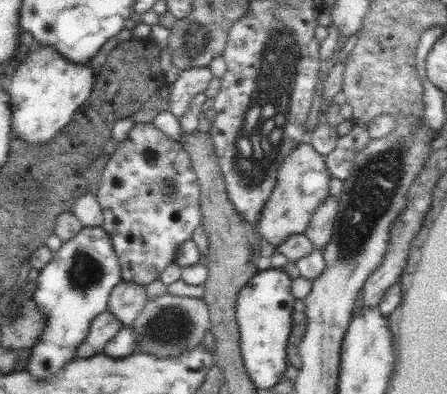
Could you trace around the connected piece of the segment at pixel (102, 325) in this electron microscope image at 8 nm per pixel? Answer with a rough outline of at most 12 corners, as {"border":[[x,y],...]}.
{"border":[[112,311],[98,314],[75,358],[104,352],[122,327]]}

